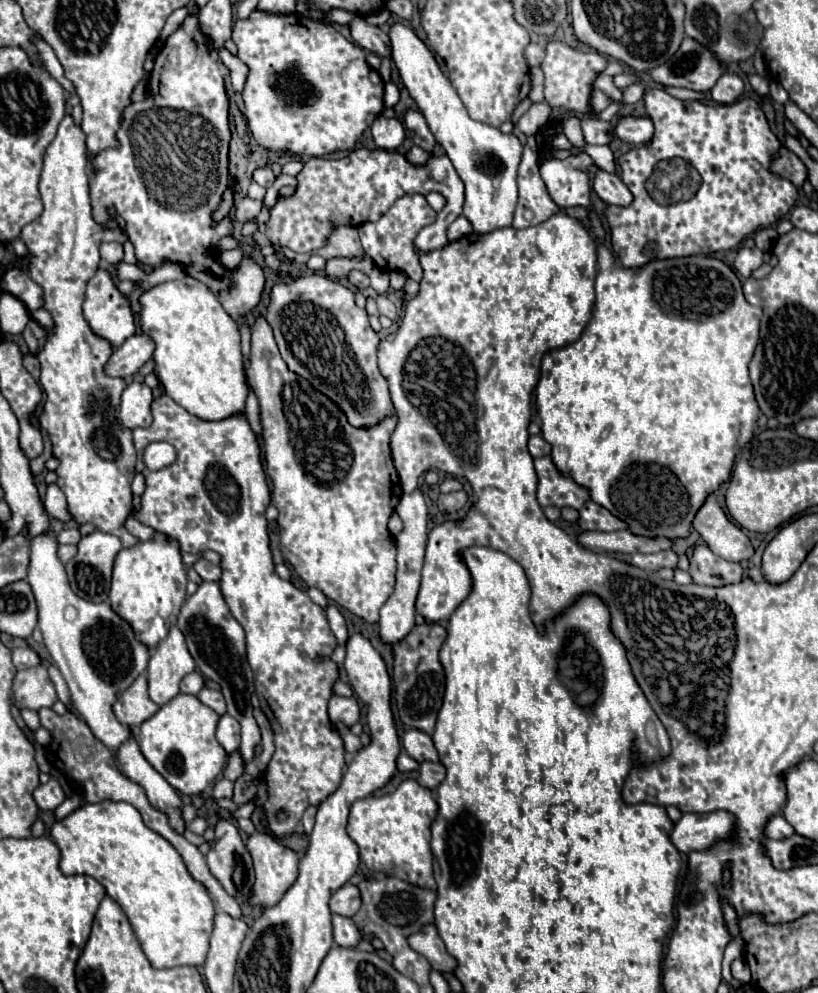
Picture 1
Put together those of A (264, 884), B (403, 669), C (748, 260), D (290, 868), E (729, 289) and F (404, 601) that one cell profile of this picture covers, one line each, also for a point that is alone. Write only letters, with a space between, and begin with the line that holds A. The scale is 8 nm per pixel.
A D
B
C
E
F

